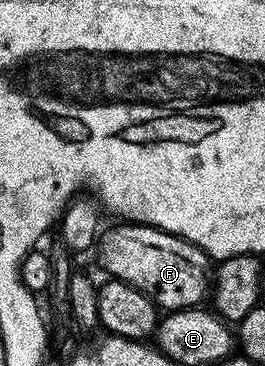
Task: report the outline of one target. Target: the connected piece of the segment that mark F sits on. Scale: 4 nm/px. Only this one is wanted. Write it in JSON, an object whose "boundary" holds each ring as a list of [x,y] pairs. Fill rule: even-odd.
{"boundary":[[[122,225],[111,231],[103,230],[96,244],[96,252],[106,266],[106,275],[140,289],[149,299],[154,301],[155,307],[163,312],[183,311],[189,307],[196,307],[207,302],[212,291],[212,260],[206,252],[192,245],[187,239],[161,231],[158,227],[145,225]]]}

